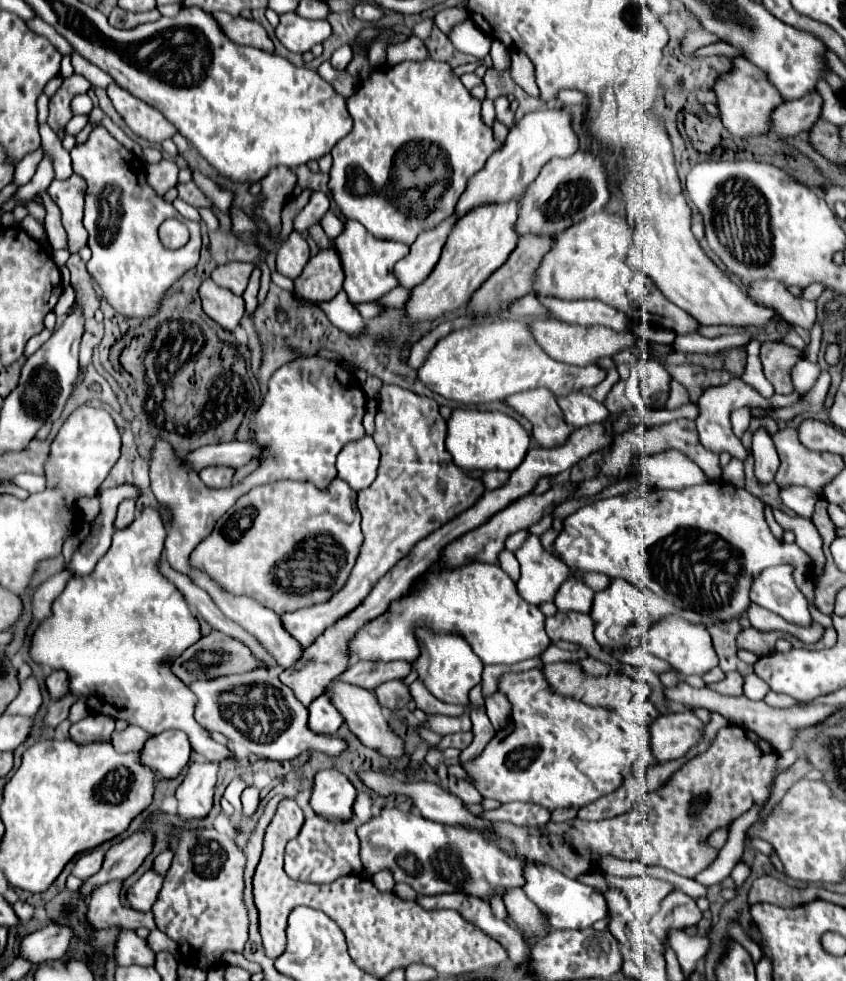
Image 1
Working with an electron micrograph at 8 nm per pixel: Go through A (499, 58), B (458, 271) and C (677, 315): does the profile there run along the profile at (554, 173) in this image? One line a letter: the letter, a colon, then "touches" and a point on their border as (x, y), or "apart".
A: apart
B: touches (518, 217)
C: touches (568, 228)

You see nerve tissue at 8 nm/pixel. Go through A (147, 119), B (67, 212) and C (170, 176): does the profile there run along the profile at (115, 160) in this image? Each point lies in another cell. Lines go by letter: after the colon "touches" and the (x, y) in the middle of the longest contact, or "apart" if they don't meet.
A: apart
B: touches (84, 205)
C: touches (154, 190)

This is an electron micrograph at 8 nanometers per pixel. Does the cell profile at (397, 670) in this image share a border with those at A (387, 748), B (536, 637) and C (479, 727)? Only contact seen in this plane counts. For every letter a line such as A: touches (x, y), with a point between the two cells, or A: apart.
A: touches (356, 685)
B: touches (383, 662)
C: apart

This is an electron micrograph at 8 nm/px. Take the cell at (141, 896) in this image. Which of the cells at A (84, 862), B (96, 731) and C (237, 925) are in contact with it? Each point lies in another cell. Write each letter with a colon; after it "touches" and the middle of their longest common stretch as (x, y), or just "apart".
A: apart
B: apart
C: touches (159, 892)

